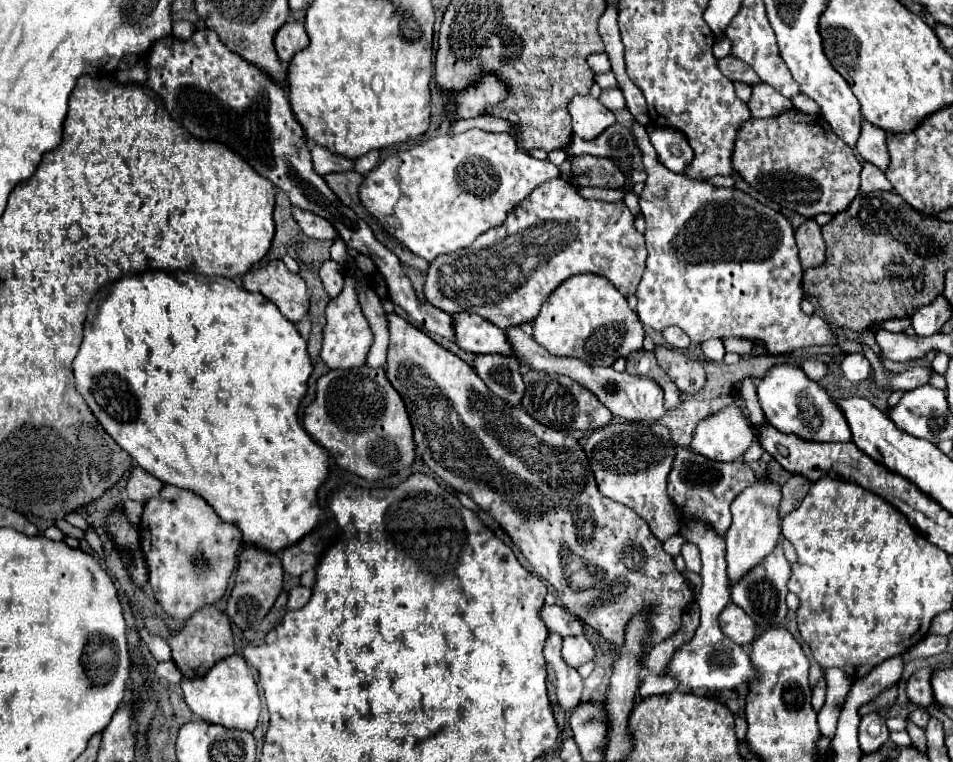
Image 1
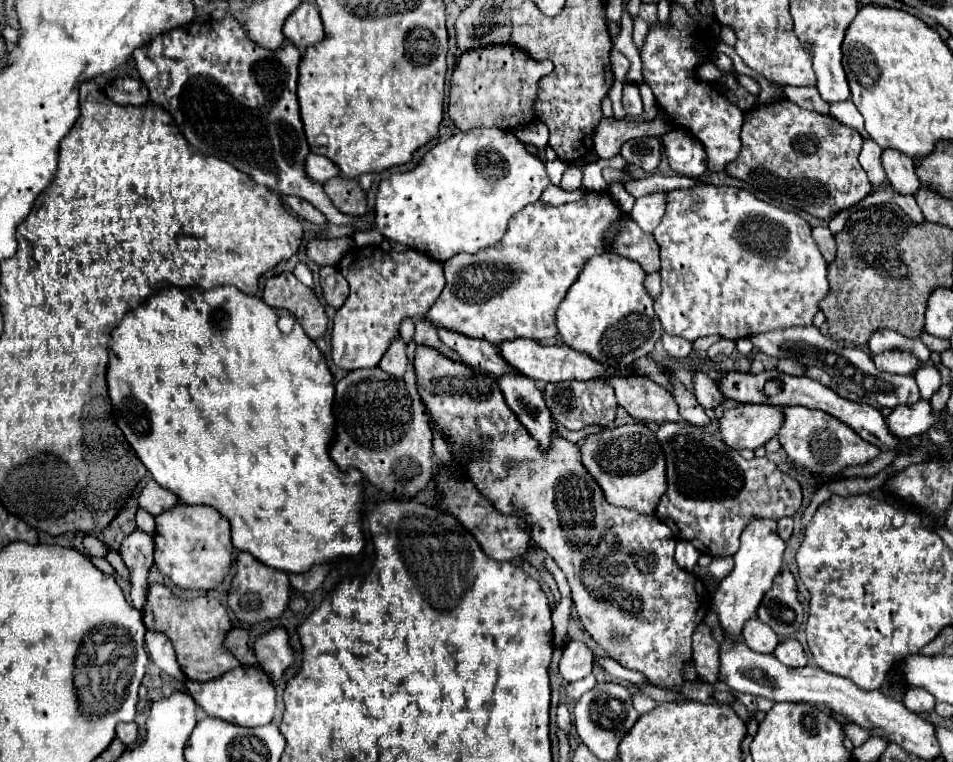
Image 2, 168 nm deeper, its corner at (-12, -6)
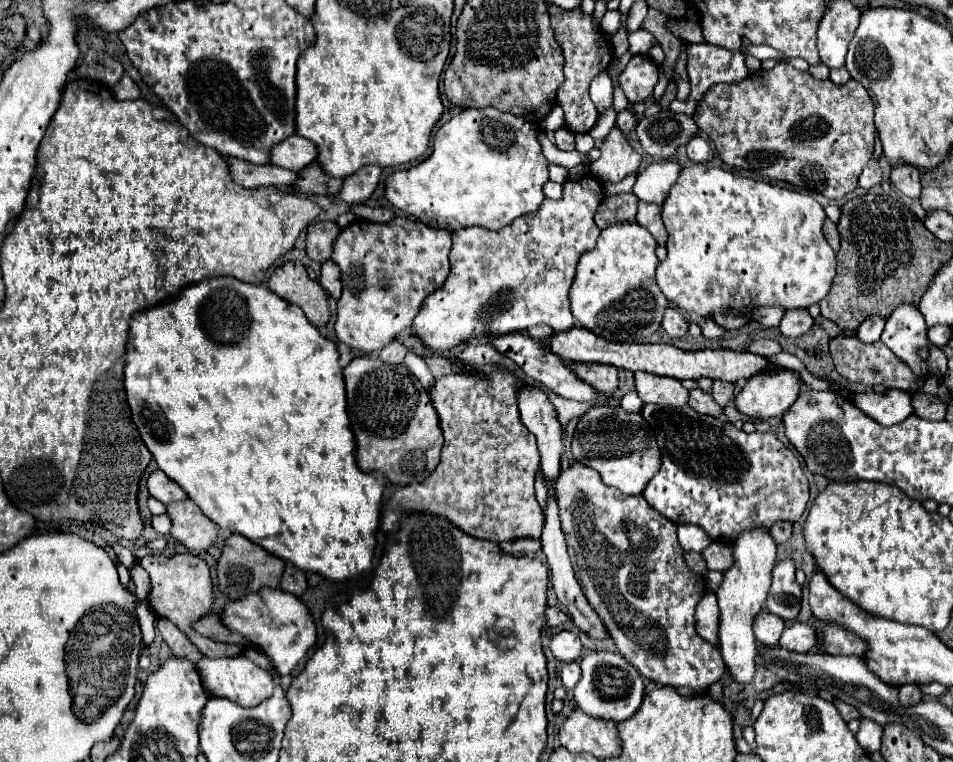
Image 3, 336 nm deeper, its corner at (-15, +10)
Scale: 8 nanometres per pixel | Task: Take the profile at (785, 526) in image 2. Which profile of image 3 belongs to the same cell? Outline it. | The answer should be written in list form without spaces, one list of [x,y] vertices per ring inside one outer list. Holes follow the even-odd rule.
[[[779,522],[779,524],[775,524],[775,528],[771,528],[771,538],[775,540],[775,544],[783,544],[783,542],[787,542],[789,540],[789,536],[791,536],[791,522]]]

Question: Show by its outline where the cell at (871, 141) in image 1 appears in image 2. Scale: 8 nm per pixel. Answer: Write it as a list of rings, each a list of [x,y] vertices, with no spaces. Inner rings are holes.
[[[886,148],[882,152],[882,166],[886,170],[886,178],[894,190],[900,194],[916,194],[918,192],[918,178],[914,172],[914,160],[906,154]]]

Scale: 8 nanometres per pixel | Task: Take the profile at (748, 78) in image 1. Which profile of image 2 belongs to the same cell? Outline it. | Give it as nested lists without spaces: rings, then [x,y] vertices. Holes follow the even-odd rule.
[[[712,62],[700,66],[700,78],[702,78],[702,80],[712,80],[712,82],[716,82],[716,80],[720,80],[722,76],[724,76],[724,72],[718,70]]]

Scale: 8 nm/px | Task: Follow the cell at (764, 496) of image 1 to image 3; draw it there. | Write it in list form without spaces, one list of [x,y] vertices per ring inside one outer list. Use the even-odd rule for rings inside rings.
[[[743,532],[743,536],[735,540],[735,564],[723,574],[723,582],[717,590],[721,608],[717,646],[729,676],[739,684],[749,684],[755,676],[759,646],[753,634],[753,620],[765,606],[771,586],[771,570],[775,566],[775,542],[769,536],[769,532]]]

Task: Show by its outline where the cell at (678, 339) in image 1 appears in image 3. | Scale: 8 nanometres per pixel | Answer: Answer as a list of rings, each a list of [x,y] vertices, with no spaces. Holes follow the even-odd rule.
[[[671,308],[665,312],[661,326],[663,326],[665,334],[671,336],[671,338],[685,338],[687,336],[687,328],[689,328],[687,320],[681,314],[677,314],[675,310],[671,310]]]

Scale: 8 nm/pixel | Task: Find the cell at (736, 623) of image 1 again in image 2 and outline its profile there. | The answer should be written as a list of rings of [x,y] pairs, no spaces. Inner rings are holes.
[[[750,618],[744,624],[742,638],[750,650],[762,652],[762,654],[772,654],[778,644],[778,636],[772,632],[772,628],[768,628],[768,624],[760,622],[758,618]]]

